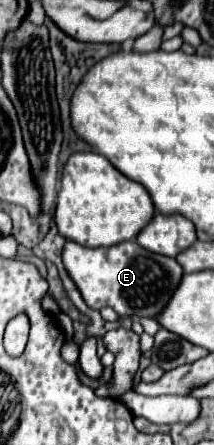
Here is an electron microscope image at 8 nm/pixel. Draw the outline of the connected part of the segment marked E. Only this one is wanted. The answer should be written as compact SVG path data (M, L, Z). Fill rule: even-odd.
M67 241L63 245L63 265L81 295L95 295L97 299L105 295L105 307L111 307L119 317L157 317L183 277L183 269L175 259L151 253L135 241L97 249Z

